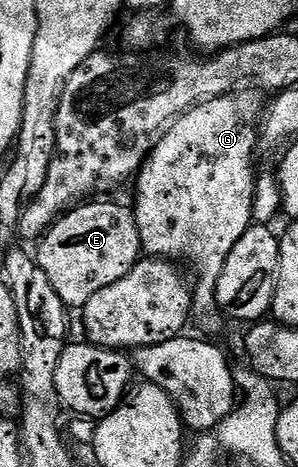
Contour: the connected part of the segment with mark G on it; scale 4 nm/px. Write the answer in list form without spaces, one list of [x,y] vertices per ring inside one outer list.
[[[244,90],[236,92],[233,96],[213,98],[189,110],[156,140],[134,181],[136,184],[133,211],[142,251],[151,258],[172,262],[184,260],[191,267],[193,312],[207,324],[213,323],[221,316],[215,295],[227,256],[253,224],[251,215],[257,179],[255,147],[258,149],[261,144],[259,125],[265,111],[265,100],[262,98],[264,99],[258,91]]]

